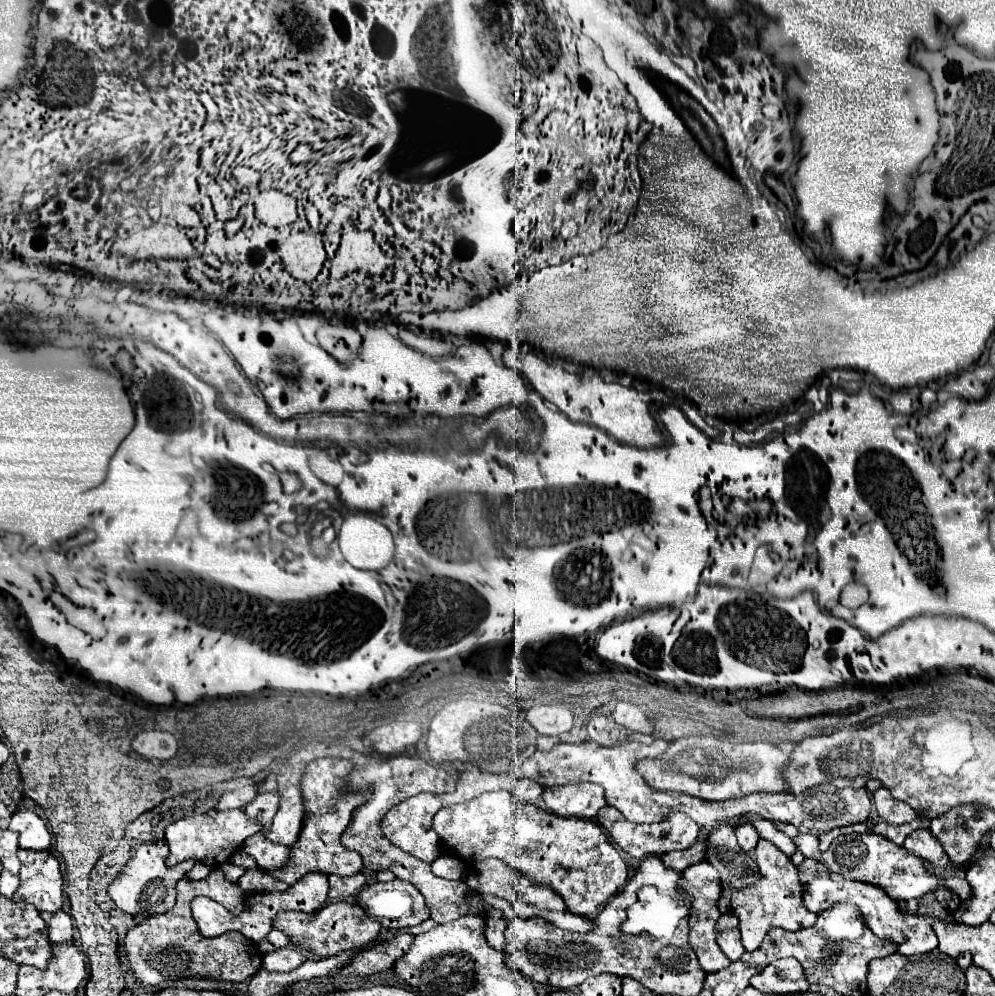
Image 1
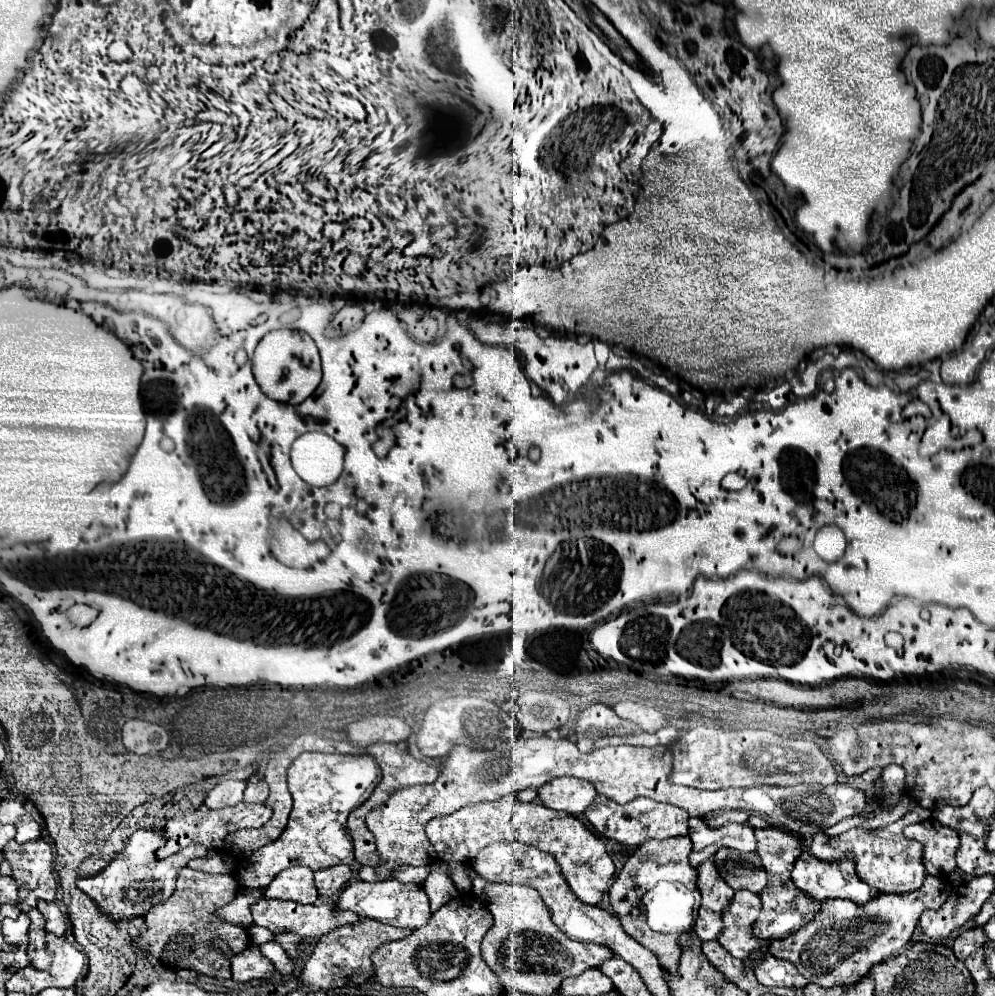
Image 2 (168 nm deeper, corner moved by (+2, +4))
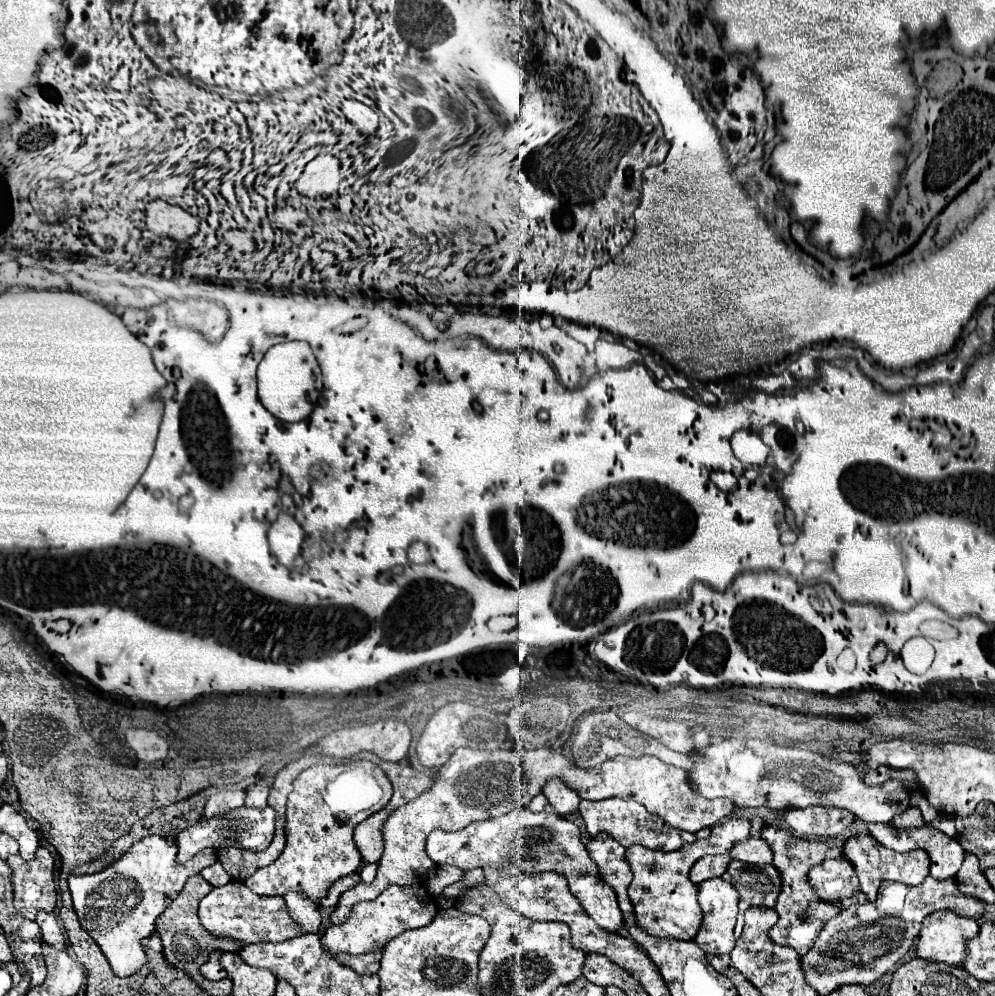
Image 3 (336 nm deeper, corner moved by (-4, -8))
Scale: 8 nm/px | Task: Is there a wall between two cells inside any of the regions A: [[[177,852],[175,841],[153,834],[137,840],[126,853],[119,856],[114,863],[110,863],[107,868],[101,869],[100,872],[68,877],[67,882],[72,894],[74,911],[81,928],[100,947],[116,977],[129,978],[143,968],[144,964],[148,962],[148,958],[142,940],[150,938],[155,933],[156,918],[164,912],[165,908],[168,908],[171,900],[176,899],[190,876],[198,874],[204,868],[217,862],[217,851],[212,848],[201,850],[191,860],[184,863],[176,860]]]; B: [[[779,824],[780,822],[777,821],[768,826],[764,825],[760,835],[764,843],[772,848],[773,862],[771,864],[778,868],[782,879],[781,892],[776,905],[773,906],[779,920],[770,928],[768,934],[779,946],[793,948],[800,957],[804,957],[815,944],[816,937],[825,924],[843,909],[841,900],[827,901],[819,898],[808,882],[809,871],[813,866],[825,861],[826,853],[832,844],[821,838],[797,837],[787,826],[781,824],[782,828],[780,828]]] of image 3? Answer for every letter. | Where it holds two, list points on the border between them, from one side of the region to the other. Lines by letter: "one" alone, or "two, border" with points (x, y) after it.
A: one
B: one

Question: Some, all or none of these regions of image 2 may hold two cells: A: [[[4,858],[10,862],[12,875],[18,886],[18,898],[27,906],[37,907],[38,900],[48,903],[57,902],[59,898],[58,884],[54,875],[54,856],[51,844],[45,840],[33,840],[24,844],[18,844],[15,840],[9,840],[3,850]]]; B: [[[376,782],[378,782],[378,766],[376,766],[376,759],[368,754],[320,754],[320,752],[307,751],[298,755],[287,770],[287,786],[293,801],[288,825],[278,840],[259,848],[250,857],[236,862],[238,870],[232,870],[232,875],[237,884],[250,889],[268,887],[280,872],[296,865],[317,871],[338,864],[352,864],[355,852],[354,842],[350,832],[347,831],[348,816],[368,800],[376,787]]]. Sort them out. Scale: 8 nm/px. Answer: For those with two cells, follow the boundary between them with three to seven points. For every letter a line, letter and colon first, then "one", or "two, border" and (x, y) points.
A: one
B: one

